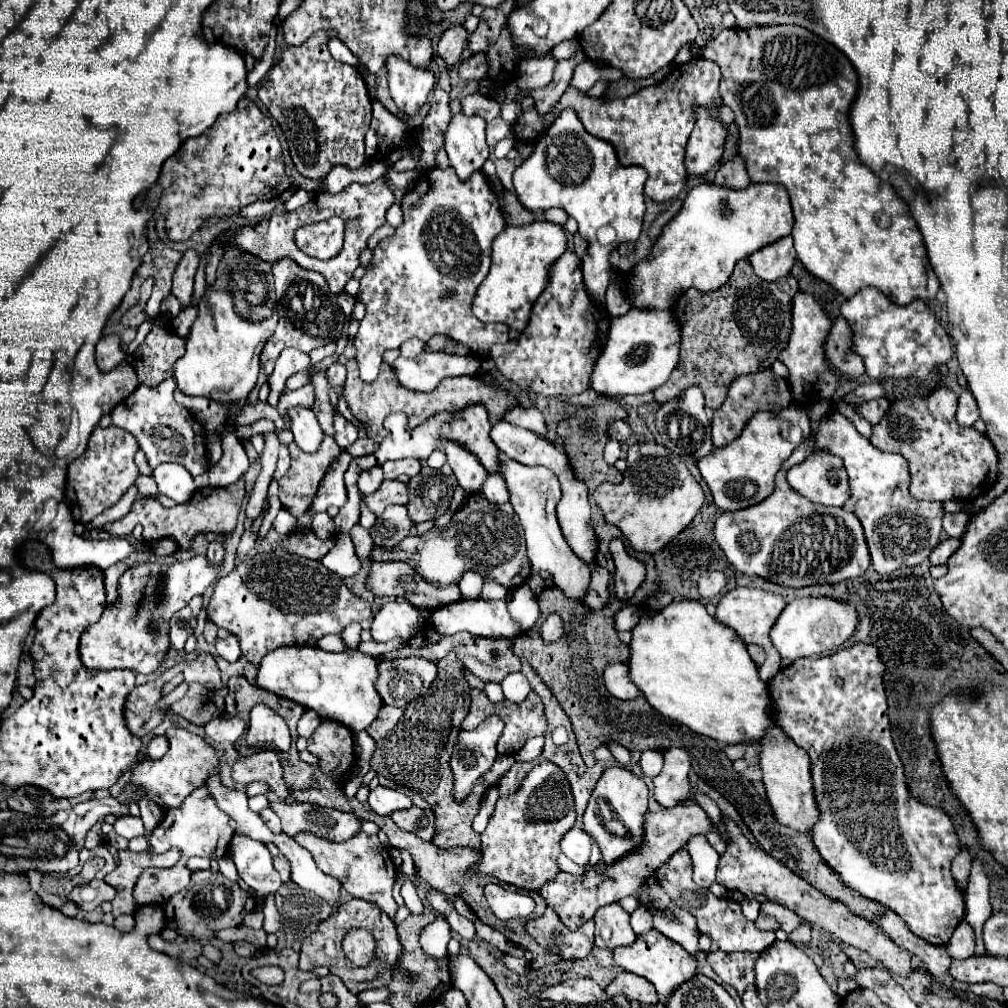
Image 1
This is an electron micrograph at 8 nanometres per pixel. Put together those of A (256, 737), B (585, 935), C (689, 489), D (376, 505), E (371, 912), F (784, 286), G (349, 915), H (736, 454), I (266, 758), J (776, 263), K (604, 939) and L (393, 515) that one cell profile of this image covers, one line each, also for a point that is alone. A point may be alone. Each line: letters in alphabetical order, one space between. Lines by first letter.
A
B
C
D
E G
F
H
I
J
K
L

